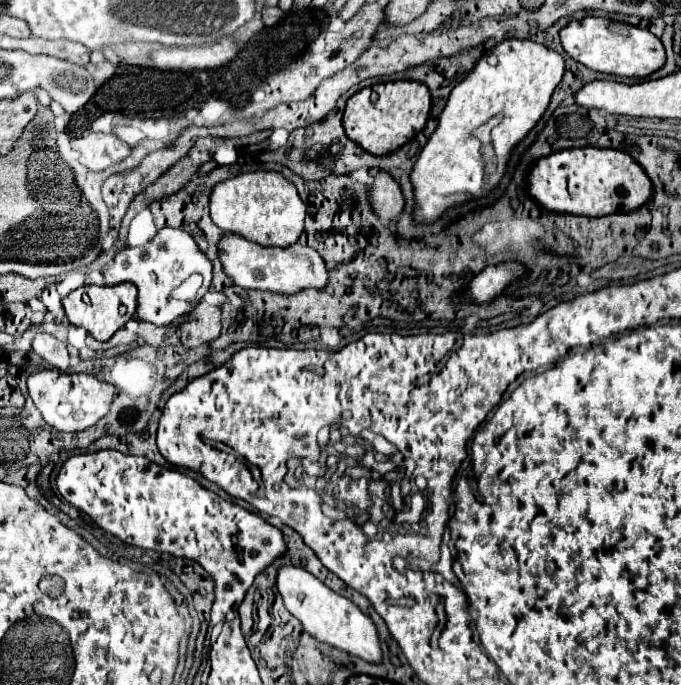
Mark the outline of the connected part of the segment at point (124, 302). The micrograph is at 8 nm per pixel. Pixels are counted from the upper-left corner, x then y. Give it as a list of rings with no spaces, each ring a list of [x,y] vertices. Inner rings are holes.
[[[129,282],[115,284],[115,286],[83,286],[63,298],[63,308],[73,326],[81,326],[95,340],[107,342],[135,314],[135,306],[137,306],[135,296],[137,296],[137,288]],[[83,294],[89,296],[89,302],[83,302]],[[121,306],[125,306],[125,312],[119,312]]]

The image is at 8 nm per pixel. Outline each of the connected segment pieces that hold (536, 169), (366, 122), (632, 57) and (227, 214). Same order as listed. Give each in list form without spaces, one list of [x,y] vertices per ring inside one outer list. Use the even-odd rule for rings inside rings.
[[[569,148],[539,158],[527,172],[527,196],[545,210],[561,214],[605,216],[639,208],[651,196],[651,180],[643,168],[621,150]]]
[[[395,80],[395,82],[379,82],[371,88],[363,88],[355,92],[345,106],[343,126],[347,136],[357,142],[363,150],[383,156],[389,154],[413,138],[423,130],[431,110],[431,94],[423,82],[415,80]],[[371,94],[377,94],[377,100],[371,100]]]
[[[585,16],[581,20],[571,20],[567,26],[563,26],[559,30],[559,38],[565,52],[573,60],[603,74],[645,78],[665,64],[665,50],[659,38],[639,26],[631,26],[625,22],[613,22],[599,16]]]
[[[267,170],[245,172],[215,184],[209,198],[209,208],[211,208],[211,220],[221,230],[241,234],[243,238],[255,244],[281,246],[281,248],[291,246],[299,240],[307,210],[307,206],[297,194],[297,188],[281,172],[267,172]]]

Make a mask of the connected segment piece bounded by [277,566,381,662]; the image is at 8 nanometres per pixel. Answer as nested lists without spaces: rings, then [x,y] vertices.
[[[281,566],[277,572],[277,590],[283,596],[285,608],[303,624],[305,632],[309,632],[319,642],[335,646],[343,652],[359,656],[367,662],[381,662],[381,646],[373,620],[365,616],[355,602],[345,596],[335,594],[329,586],[325,586],[311,572],[297,566]]]

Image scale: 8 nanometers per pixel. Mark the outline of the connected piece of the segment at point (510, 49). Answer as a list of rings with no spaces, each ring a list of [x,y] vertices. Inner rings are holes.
[[[507,38],[491,48],[491,54],[497,56],[497,66],[491,66],[485,54],[473,66],[471,74],[467,74],[467,78],[463,78],[451,90],[449,100],[439,116],[439,126],[421,150],[421,156],[411,172],[417,204],[415,218],[419,222],[433,222],[447,208],[471,198],[481,198],[485,192],[499,184],[513,146],[521,142],[543,116],[551,94],[565,72],[563,56],[533,40]],[[493,116],[503,116],[501,124],[491,132],[497,154],[497,174],[485,176],[483,158],[479,154],[481,142],[473,136],[473,130],[483,126]]]

